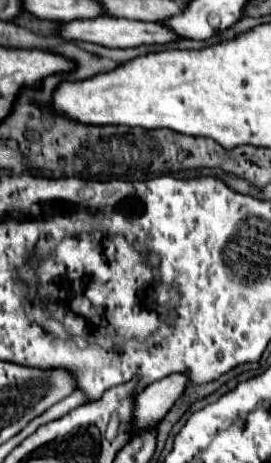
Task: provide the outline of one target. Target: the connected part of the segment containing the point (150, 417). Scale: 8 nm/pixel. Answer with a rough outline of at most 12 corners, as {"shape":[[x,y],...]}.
{"shape":[[169,374],[135,400],[135,428],[157,422],[185,392],[185,374]]}

